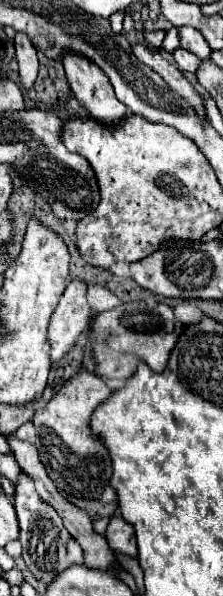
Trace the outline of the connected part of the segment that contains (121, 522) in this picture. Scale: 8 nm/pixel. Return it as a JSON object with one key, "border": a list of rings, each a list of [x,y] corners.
{"border":[[[112,516],[106,528],[106,540],[112,550],[118,550],[128,556],[136,556],[136,536],[134,526],[128,524],[122,516]]]}

